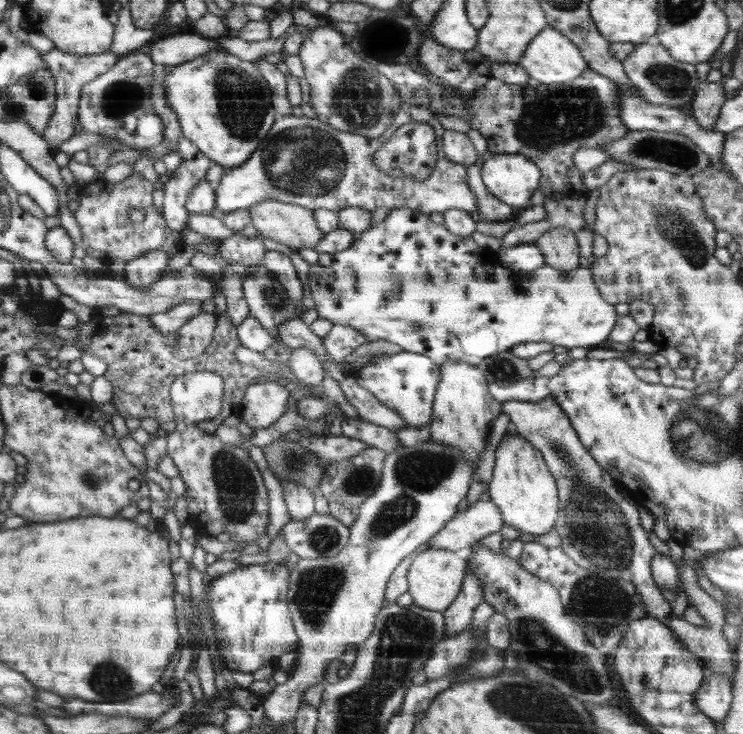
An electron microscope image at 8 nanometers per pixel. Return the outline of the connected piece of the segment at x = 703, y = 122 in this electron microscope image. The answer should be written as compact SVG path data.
M723 81L701 83L696 97L691 101L694 119L701 128L712 132L711 126L717 120L721 107L726 102Z

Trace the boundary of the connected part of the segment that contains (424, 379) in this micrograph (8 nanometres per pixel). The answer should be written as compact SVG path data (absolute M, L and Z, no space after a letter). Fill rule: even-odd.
M401 351L389 358L376 359L358 372L358 385L372 392L382 404L394 409L410 427L423 427L431 420L438 381L440 365L414 352Z

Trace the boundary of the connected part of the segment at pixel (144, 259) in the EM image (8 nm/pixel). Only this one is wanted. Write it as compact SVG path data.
M162 249L150 250L127 262L122 277L130 284L148 289L165 273L168 273L168 260L171 256Z

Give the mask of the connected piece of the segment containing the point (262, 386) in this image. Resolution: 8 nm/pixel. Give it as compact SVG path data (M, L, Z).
M275 381L254 383L245 390L240 418L253 428L268 428L286 410L290 391Z

